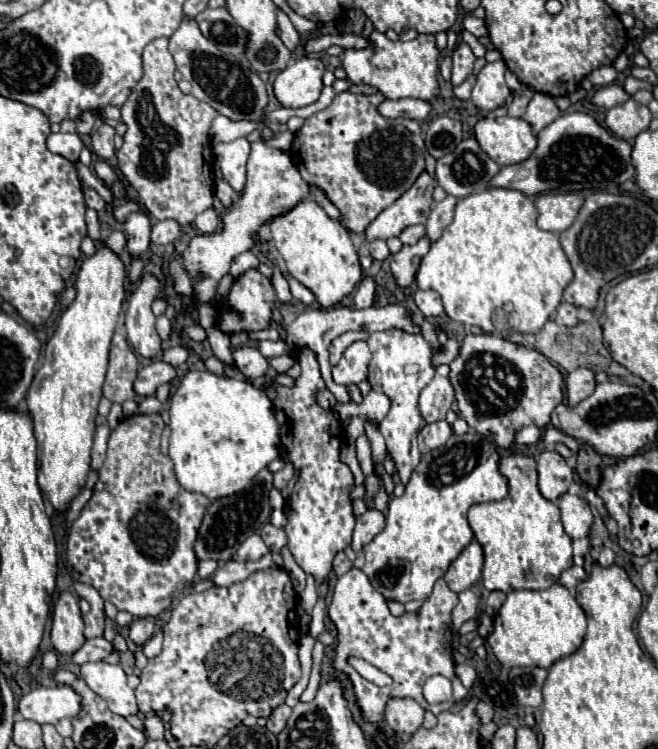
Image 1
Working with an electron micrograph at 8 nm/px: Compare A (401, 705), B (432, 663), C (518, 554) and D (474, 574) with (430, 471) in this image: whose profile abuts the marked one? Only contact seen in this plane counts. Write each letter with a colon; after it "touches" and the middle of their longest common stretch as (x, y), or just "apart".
A: apart
B: touches (370, 582)
C: touches (488, 500)
D: touches (455, 558)

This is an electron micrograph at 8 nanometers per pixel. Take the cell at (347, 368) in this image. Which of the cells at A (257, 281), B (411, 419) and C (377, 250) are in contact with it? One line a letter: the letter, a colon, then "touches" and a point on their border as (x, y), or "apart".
A: apart
B: touches (370, 358)
C: apart

